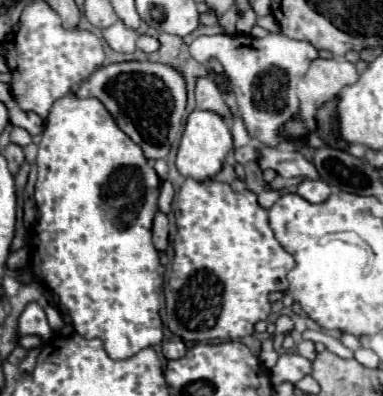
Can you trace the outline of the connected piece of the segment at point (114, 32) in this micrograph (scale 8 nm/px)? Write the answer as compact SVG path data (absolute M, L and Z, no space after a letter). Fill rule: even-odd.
M117 21L115 25L103 29L103 39L109 43L111 49L121 51L121 53L133 53L137 49L135 47L137 37L139 35L135 31L131 31L131 29L127 29L121 21Z

